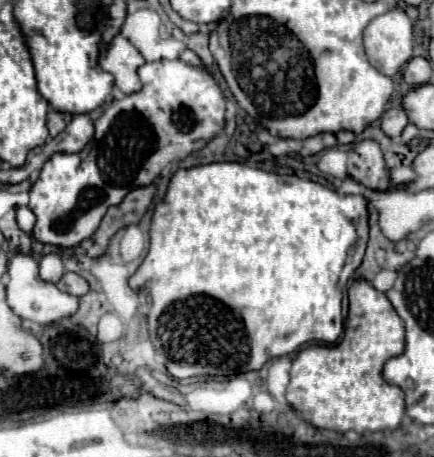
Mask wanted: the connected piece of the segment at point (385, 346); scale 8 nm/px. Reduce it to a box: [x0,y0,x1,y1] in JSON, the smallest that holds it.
[286,281,404,435]

